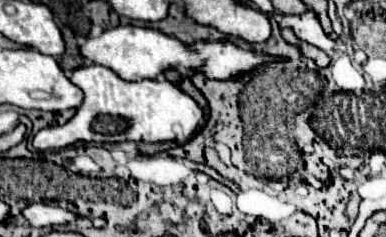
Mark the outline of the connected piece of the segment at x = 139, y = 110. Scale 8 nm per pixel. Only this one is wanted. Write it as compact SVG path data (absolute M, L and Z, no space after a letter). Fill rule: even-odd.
M87 64L73 72L71 82L79 86L85 94L83 104L77 108L77 114L63 126L43 128L35 134L33 146L41 152L51 148L65 148L75 142L177 142L185 144L191 140L199 124L203 122L203 110L197 102L177 88L169 80L141 80L141 82L125 82L113 70L99 64ZM97 116L113 116L119 120L127 120L127 130L117 134L99 134L93 130L93 120Z

